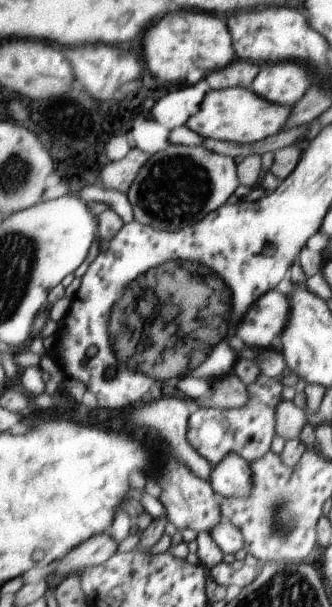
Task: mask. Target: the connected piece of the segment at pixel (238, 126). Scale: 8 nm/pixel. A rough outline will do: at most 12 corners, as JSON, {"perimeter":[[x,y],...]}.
{"perimeter":[[252,88],[211,90],[187,126],[252,144],[284,130],[292,107]]}

